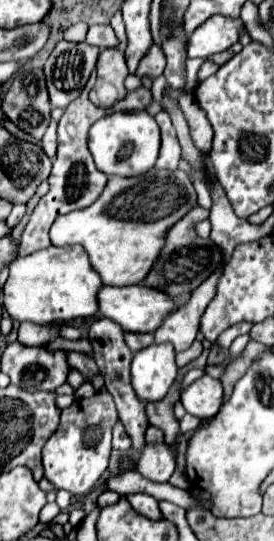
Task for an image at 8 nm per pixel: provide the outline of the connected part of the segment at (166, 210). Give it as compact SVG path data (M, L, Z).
M152 168L144 176L128 180L112 176L92 206L64 214L52 224L50 240L54 246L80 244L88 252L90 264L96 268L102 284L132 286L140 284L144 274L148 274L148 268L152 268L170 224L176 224L176 220L194 206L196 190L182 170L170 174Z

